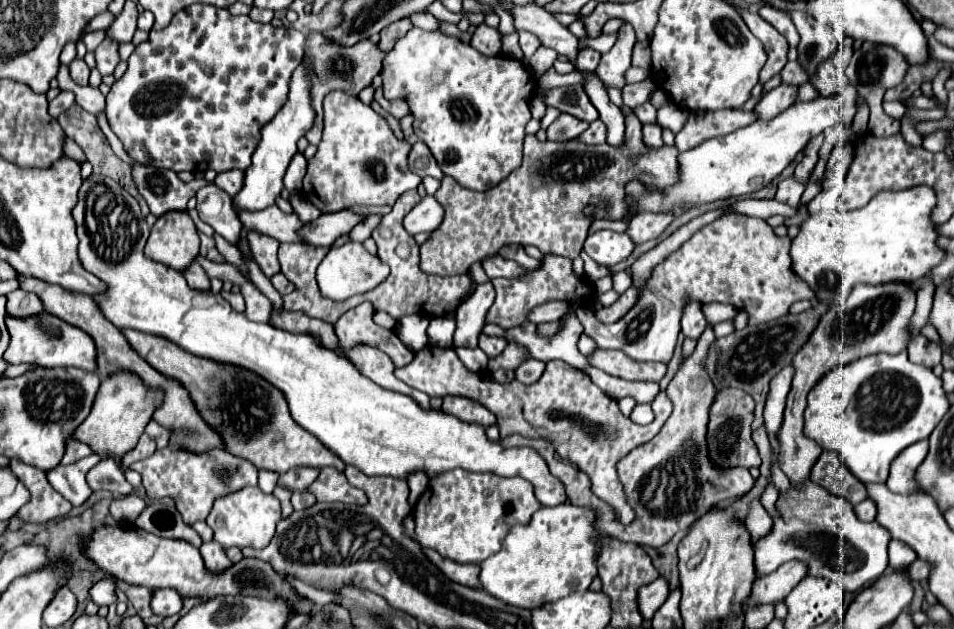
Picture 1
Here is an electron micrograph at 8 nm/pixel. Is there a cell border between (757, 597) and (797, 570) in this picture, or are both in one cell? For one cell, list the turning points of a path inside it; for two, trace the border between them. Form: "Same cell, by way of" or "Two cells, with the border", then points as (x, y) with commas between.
Same cell, by way of (762, 596)

